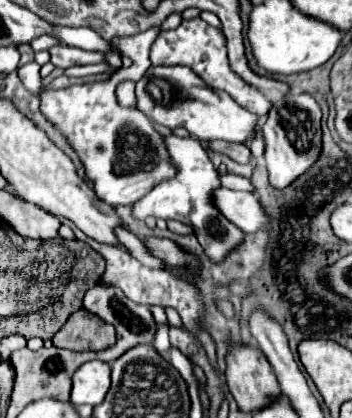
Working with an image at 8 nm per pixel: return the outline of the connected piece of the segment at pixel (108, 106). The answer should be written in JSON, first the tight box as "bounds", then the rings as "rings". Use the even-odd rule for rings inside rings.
{"bounds":[18,27,174,207],"rings":[[[154,27],[146,33],[134,35],[134,37],[113,39],[112,45],[121,54],[127,54],[132,59],[132,67],[122,67],[120,71],[116,71],[114,75],[110,75],[104,81],[80,83],[80,85],[66,87],[66,89],[48,89],[42,85],[40,65],[28,63],[18,69],[18,77],[24,83],[24,87],[30,93],[36,93],[40,97],[42,115],[68,139],[70,147],[76,151],[78,159],[82,161],[82,165],[86,169],[86,177],[92,181],[94,193],[112,207],[134,205],[146,193],[150,193],[150,189],[154,189],[154,185],[158,185],[158,181],[174,177],[174,165],[170,165],[170,153],[164,145],[164,137],[154,129],[152,121],[142,111],[138,111],[134,107],[122,107],[116,99],[116,87],[122,81],[138,81],[148,71],[148,67],[150,67],[148,51],[150,51],[150,45],[154,43],[156,35],[158,35],[158,27]],[[122,129],[126,129],[126,131],[138,129],[142,135],[146,135],[154,155],[142,157],[142,161],[134,163],[134,165],[122,163],[122,159],[118,157],[118,151],[116,151],[116,143],[122,143],[122,135],[120,135]]]}

